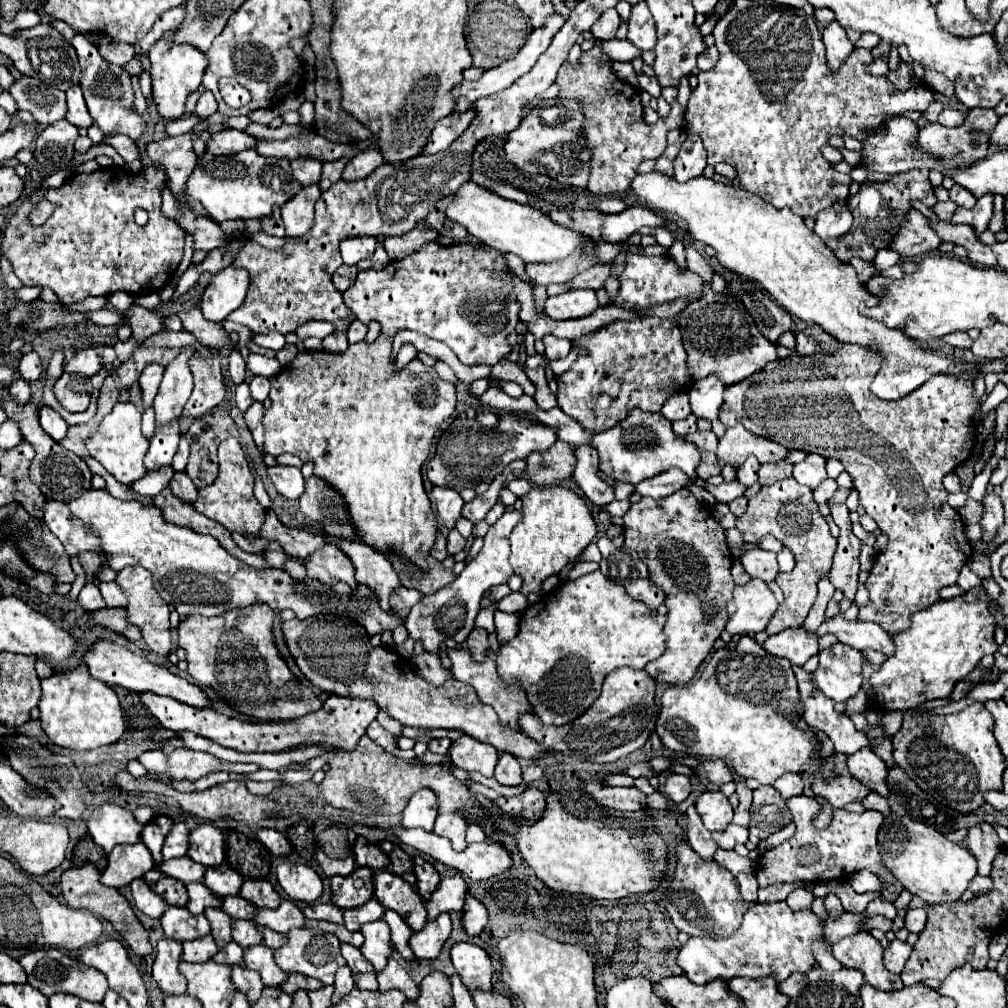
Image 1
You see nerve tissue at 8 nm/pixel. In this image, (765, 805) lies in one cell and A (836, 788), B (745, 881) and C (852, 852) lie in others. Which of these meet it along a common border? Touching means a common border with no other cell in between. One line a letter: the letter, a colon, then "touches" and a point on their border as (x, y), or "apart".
A: apart
B: apart
C: touches (788, 810)

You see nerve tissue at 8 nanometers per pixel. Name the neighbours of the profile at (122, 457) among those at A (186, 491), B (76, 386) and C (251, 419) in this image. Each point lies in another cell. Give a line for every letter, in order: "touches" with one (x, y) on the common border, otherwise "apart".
A: apart
B: apart
C: apart

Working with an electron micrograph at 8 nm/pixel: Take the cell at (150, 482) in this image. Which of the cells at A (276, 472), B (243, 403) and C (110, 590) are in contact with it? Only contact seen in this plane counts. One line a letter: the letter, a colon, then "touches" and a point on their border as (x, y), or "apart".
A: apart
B: apart
C: apart

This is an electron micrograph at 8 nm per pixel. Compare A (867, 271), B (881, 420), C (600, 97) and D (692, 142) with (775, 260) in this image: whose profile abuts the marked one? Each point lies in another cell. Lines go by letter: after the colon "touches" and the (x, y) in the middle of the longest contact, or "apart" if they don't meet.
A: touches (856, 273)
B: touches (909, 392)
C: touches (632, 181)
D: touches (687, 180)

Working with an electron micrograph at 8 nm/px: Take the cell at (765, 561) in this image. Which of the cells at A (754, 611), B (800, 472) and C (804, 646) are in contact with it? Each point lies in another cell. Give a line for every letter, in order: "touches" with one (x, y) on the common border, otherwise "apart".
A: touches (760, 578)
B: apart
C: apart

